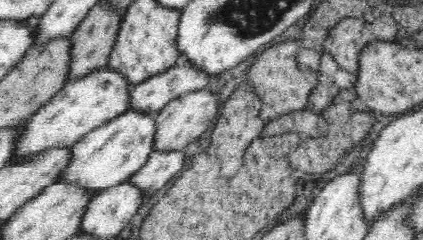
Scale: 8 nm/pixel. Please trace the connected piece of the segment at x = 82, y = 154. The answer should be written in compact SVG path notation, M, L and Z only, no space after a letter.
M128 109L122 115L94 128L71 147L70 161L55 177L55 181L60 181L63 185L83 187L87 189L84 193L94 196L102 190L128 181L129 177L147 162L149 155L154 153L151 143L155 117L156 115L135 113Z

